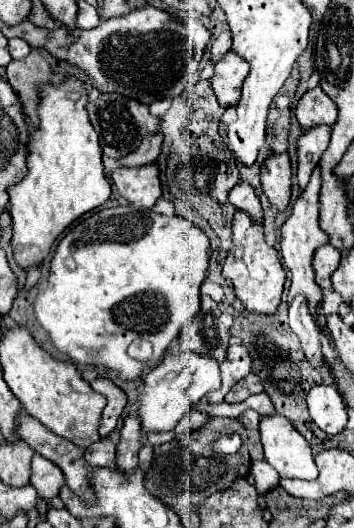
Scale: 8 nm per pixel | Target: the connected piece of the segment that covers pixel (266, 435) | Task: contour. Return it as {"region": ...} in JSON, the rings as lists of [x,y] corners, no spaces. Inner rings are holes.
{"region":[[[282,415],[260,419],[260,435],[266,461],[282,479],[316,479],[318,469],[306,439]]]}

